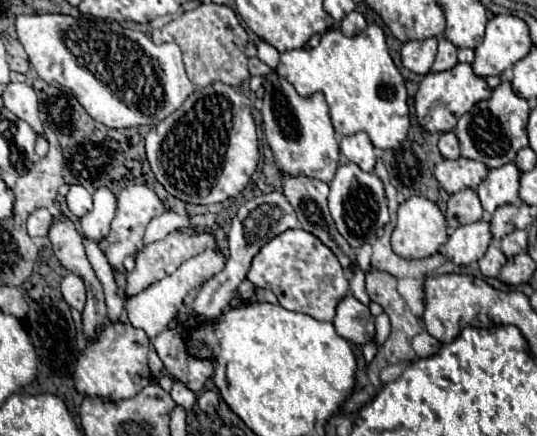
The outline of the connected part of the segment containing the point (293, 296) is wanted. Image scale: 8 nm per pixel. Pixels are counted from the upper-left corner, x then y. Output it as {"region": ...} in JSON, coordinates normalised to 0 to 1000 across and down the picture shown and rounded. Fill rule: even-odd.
{"region":[[[536,525],[499,553],[473,589],[462,640],[477,658],[507,667],[525,704],[574,718],[596,736],[618,736],[629,695],[652,672],[652,649],[626,585],[588,553],[581,534],[566,534],[566,525]]]}

